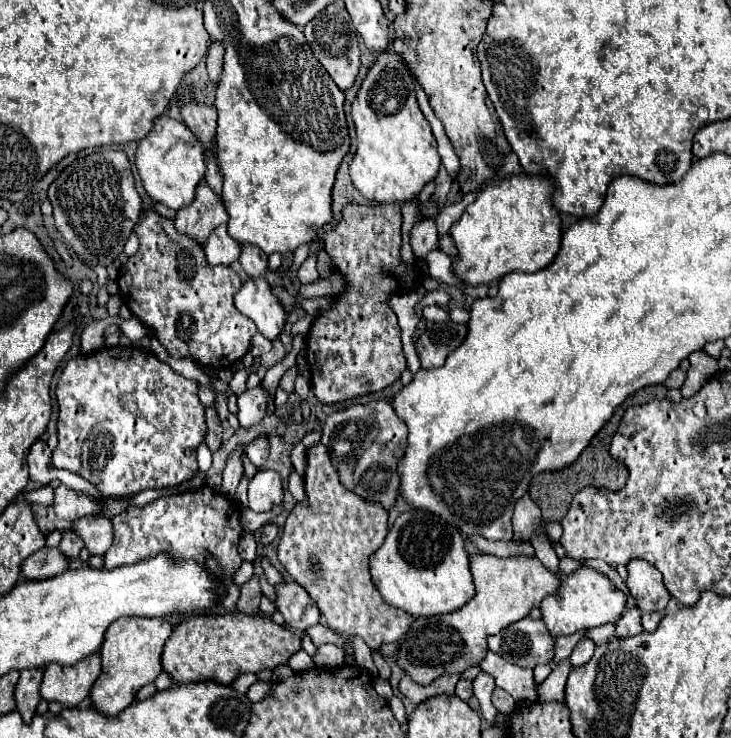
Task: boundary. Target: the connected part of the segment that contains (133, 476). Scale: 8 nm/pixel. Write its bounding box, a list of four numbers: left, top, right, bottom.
[52,346,206,498]

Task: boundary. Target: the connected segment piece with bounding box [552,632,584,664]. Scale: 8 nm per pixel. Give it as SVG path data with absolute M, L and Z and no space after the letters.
M574 632L574 634L570 634L570 636L558 636L556 640L554 640L554 664L558 664L558 662L562 662L562 660L566 660L570 654L572 654L572 650L574 650L574 646L578 644L578 640L582 638L582 634L584 632Z

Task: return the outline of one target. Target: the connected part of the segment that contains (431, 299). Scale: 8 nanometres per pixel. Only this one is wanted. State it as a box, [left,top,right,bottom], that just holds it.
[416,290,451,316]

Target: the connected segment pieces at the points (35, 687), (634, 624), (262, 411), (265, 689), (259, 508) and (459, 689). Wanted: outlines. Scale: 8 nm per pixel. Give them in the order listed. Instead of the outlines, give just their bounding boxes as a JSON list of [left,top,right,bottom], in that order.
[[16,670,42,722],[616,608,642,638],[238,386,266,426],[246,682,272,702],[248,470,284,512],[456,678,472,702]]

